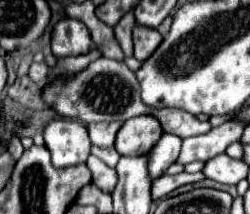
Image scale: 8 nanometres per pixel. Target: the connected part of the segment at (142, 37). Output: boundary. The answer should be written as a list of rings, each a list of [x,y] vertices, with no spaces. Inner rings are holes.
[[[134,24],[132,36],[134,36],[134,56],[140,62],[146,60],[146,56],[150,56],[150,52],[154,52],[154,48],[158,48],[158,44],[162,42],[162,36],[158,30],[144,28],[140,24]]]

